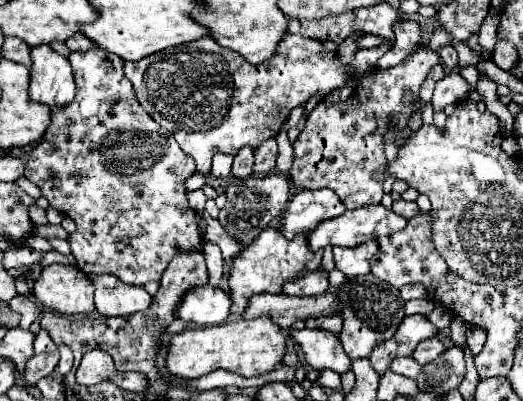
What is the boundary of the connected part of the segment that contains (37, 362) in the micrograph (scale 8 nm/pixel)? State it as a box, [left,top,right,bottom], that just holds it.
[24,353,60,385]

